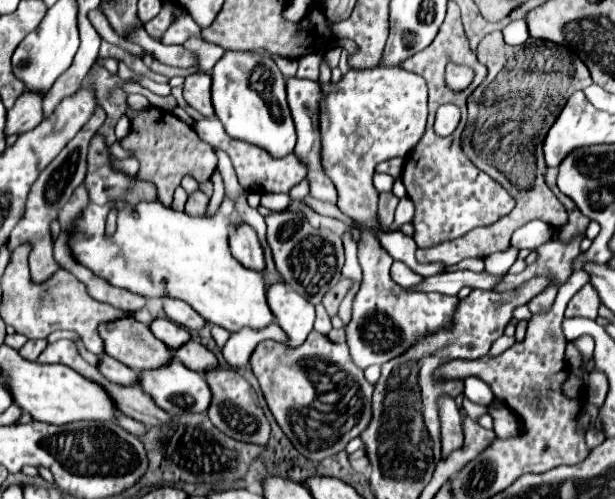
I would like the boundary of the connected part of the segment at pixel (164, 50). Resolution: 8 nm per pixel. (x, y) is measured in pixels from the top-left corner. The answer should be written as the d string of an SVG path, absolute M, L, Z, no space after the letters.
M142 25L134 27L128 33L128 39L136 45L140 45L144 51L148 51L156 61L170 65L170 67L180 67L188 69L189 67L198 67L196 54L187 51L181 45L160 45L160 41L152 39Z

